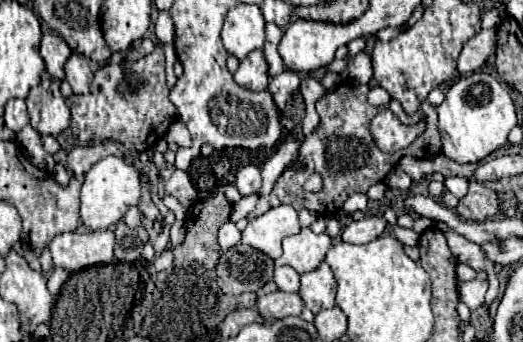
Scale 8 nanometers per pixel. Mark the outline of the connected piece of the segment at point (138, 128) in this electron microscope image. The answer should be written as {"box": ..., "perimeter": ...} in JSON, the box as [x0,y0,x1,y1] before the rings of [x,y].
{"box":[66,48,174,152],"perimeter":[[[154,48],[142,60],[130,64],[104,66],[94,74],[90,92],[84,96],[70,96],[66,100],[72,112],[70,130],[80,142],[92,140],[116,140],[130,152],[148,150],[158,138],[162,138],[174,120],[174,104],[168,100],[166,72],[164,72],[164,50]]]}

